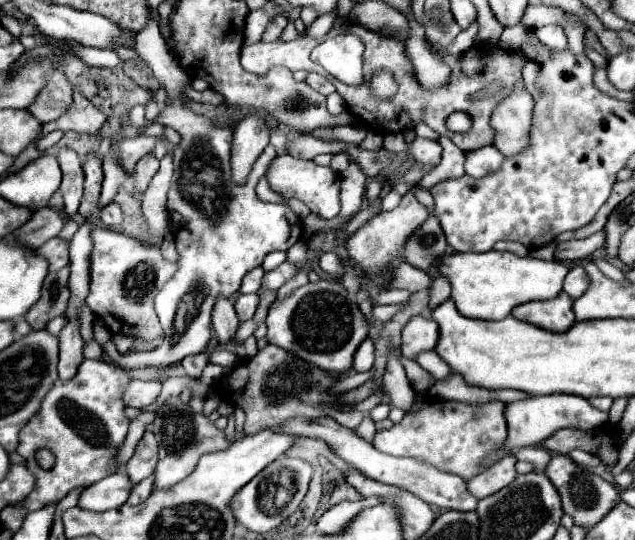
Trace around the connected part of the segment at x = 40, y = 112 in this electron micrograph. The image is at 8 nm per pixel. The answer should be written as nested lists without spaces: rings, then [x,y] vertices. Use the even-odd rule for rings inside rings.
[[[54,69],[50,73],[50,77],[46,79],[46,87],[36,95],[36,99],[28,107],[28,111],[40,123],[48,123],[48,121],[58,119],[68,109],[70,103],[72,103],[72,87],[70,87],[66,75],[58,69]]]

